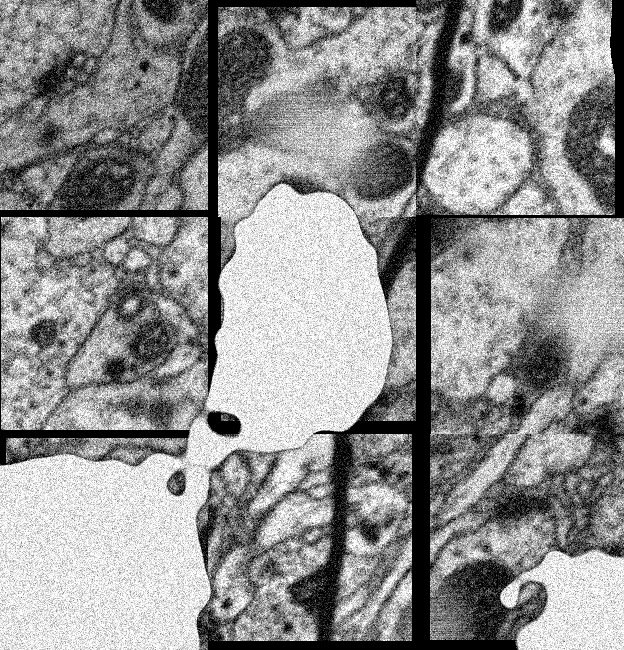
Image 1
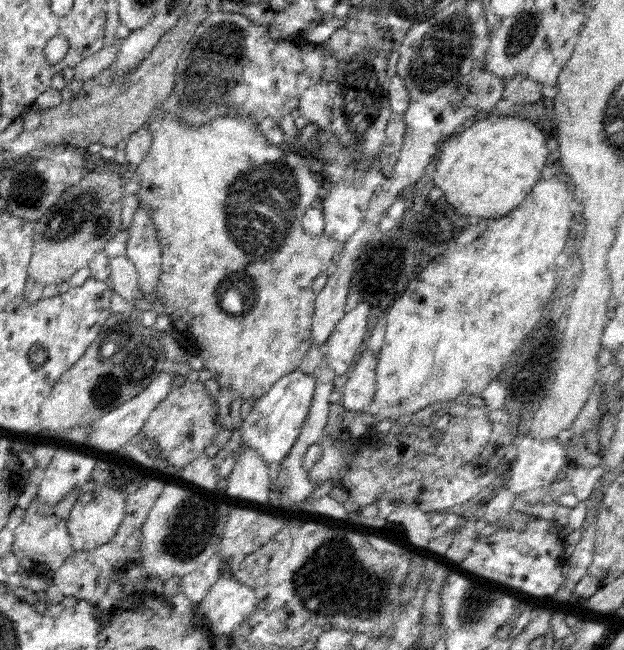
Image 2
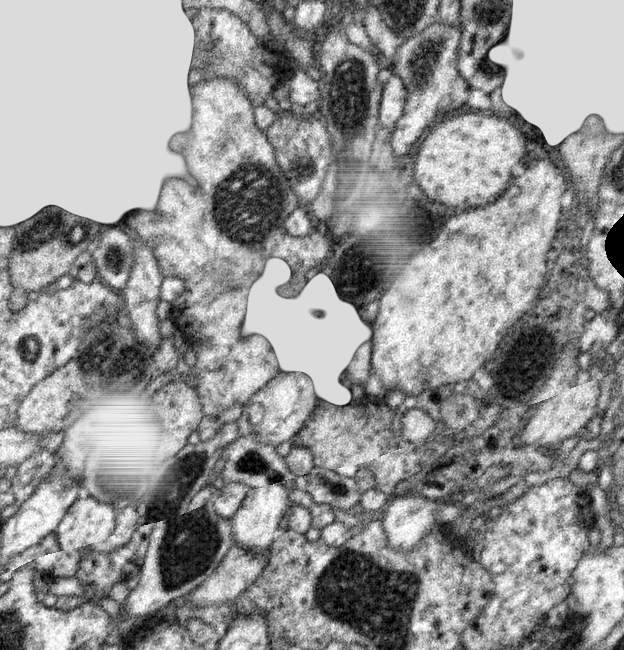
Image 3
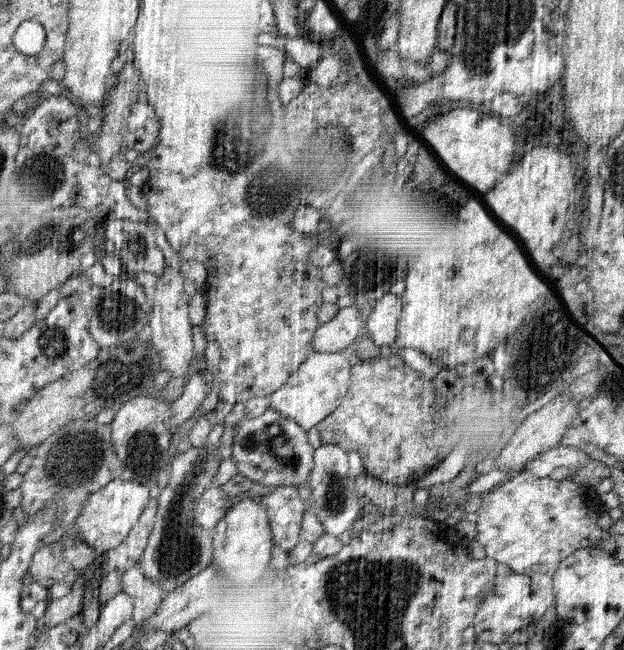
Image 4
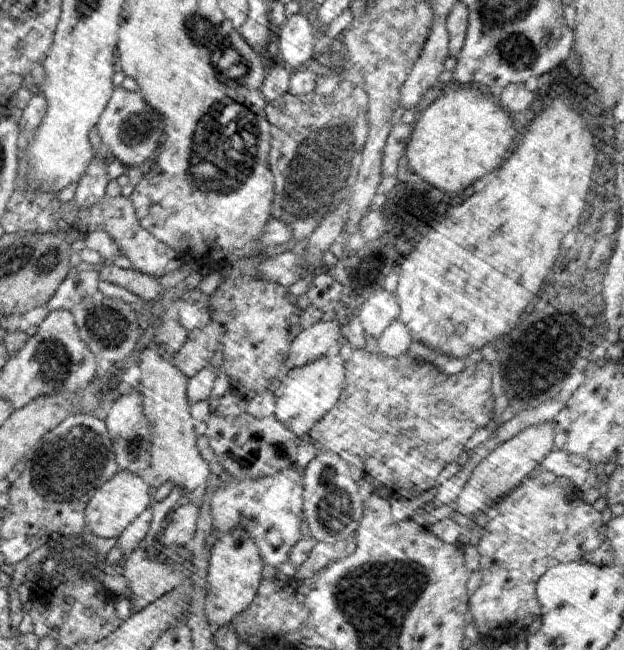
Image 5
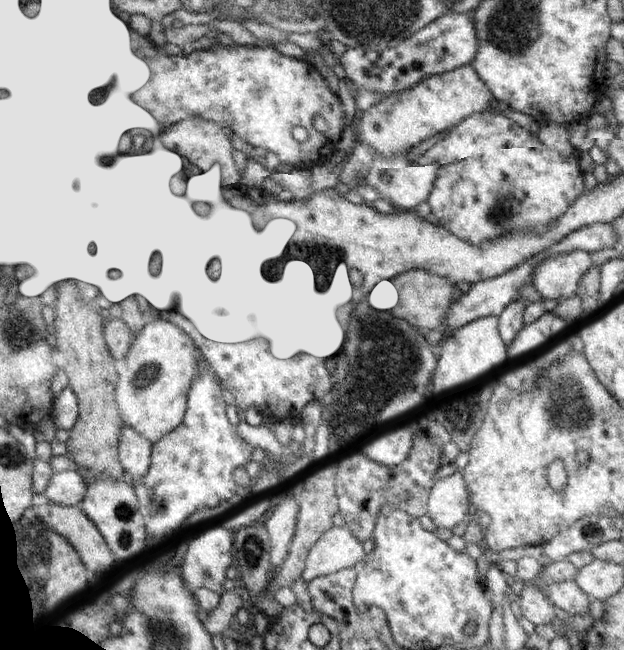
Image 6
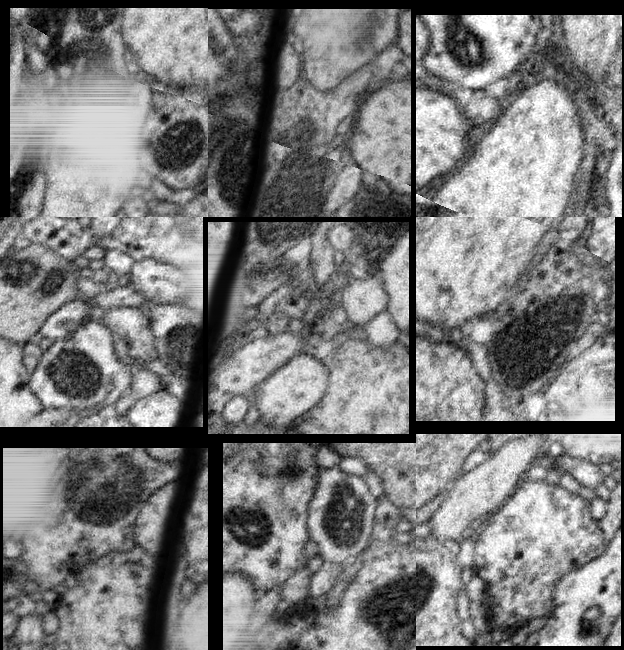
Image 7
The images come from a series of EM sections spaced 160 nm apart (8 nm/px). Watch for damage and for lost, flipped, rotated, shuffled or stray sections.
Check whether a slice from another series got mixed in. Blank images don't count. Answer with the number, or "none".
6

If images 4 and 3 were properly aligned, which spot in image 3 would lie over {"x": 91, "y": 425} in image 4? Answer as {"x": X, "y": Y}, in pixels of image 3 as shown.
{"x": 72, "y": 435}

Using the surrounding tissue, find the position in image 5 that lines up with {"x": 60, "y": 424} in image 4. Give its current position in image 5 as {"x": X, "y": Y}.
{"x": 54, "y": 429}

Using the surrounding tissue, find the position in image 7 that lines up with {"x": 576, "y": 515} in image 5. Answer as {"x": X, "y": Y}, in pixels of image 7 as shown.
{"x": 577, "y": 515}

